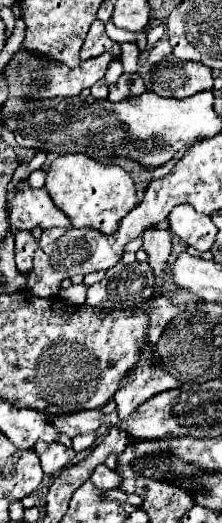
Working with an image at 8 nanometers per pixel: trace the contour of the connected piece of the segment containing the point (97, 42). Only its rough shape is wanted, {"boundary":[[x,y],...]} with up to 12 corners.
{"boundary":[[96,19],[82,45],[82,61],[102,55],[118,55],[120,45],[106,35]]}

